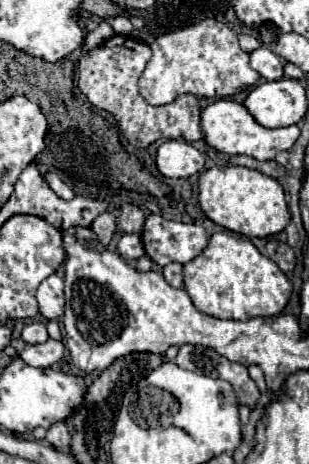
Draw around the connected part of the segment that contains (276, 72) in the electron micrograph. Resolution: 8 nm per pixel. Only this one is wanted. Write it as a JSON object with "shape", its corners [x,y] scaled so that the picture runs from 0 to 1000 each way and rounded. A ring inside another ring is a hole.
{"shape":[[[858,97],[806,114],[812,144],[864,175],[896,175],[916,166],[916,131]]]}

